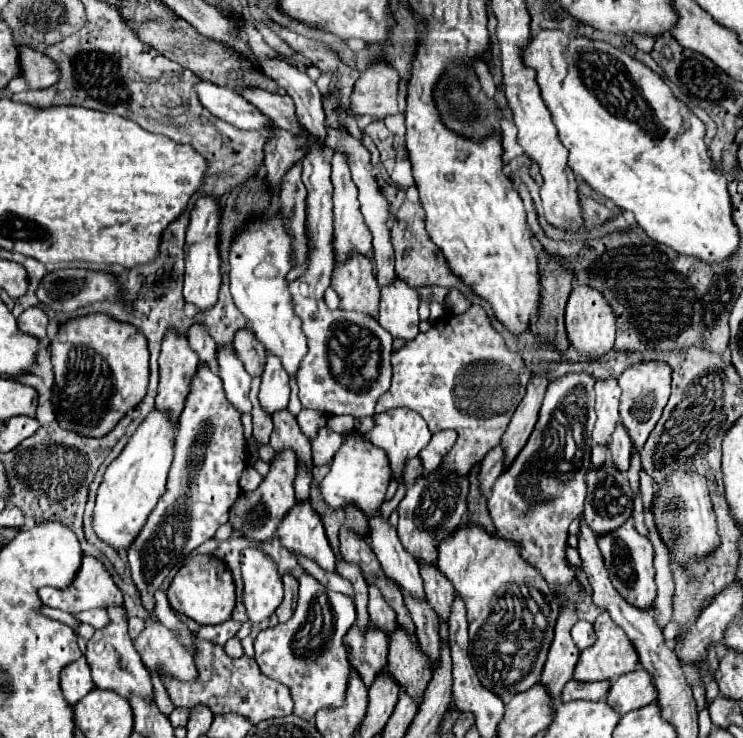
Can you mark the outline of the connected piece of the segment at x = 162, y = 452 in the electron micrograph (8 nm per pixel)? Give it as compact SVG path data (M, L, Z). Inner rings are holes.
M154 408L132 434L122 454L106 468L94 506L94 530L116 550L128 548L130 542L134 542L138 530L142 530L142 522L146 522L150 510L154 510L154 502L164 494L174 456L174 436L176 422L170 418L170 412Z

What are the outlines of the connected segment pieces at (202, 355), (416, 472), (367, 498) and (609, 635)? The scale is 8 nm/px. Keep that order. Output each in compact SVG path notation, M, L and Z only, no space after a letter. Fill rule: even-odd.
M192 324L188 328L186 336L202 364L210 364L216 358L216 342L212 340L212 336L208 334L208 328L204 324Z
M410 458L410 460L406 460L406 464L404 464L404 470L402 470L402 480L404 482L408 482L408 484L412 484L418 476L422 476L424 474L424 470L422 470L422 464L420 464L420 458Z
M360 436L360 438L346 440L344 446L336 452L332 468L330 468L328 476L320 482L320 488L322 488L324 500L332 508L354 504L366 516L370 516L384 502L384 494L386 494L388 482L390 482L390 462L386 458L386 452L374 448L368 438Z
M604 610L596 622L594 622L594 630L598 634L598 642L586 650L580 652L580 660L578 666L574 670L574 678L582 680L582 682L596 682L596 680L610 680L614 682L618 676L632 672L638 668L638 652L632 644L632 640L626 636L626 632L610 618L610 614Z

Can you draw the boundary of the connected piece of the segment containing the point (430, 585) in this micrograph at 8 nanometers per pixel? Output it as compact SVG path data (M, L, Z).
M424 562L418 564L418 566L420 566L420 576L424 580L426 596L430 596L430 606L434 606L438 618L448 620L450 602L454 600L454 586L438 570L438 566L426 566Z

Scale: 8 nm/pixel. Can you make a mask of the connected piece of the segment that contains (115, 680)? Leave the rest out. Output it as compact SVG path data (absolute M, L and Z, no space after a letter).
M108 606L106 608L110 624L104 626L102 630L96 630L94 636L88 640L86 644L86 660L88 666L92 670L92 680L98 688L108 688L108 690L116 690L120 696L130 696L130 692L142 694L144 698L152 698L154 690L152 690L152 682L148 676L148 670L142 662L142 658L138 656L134 642L128 634L128 612L124 606Z

